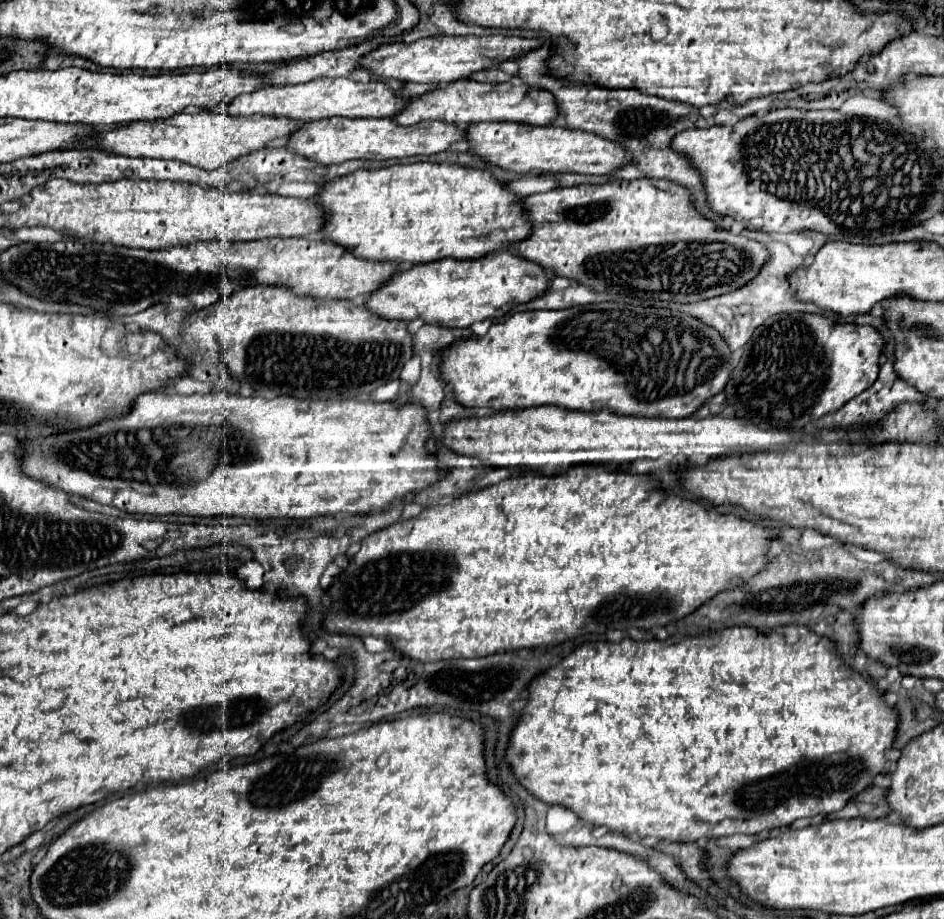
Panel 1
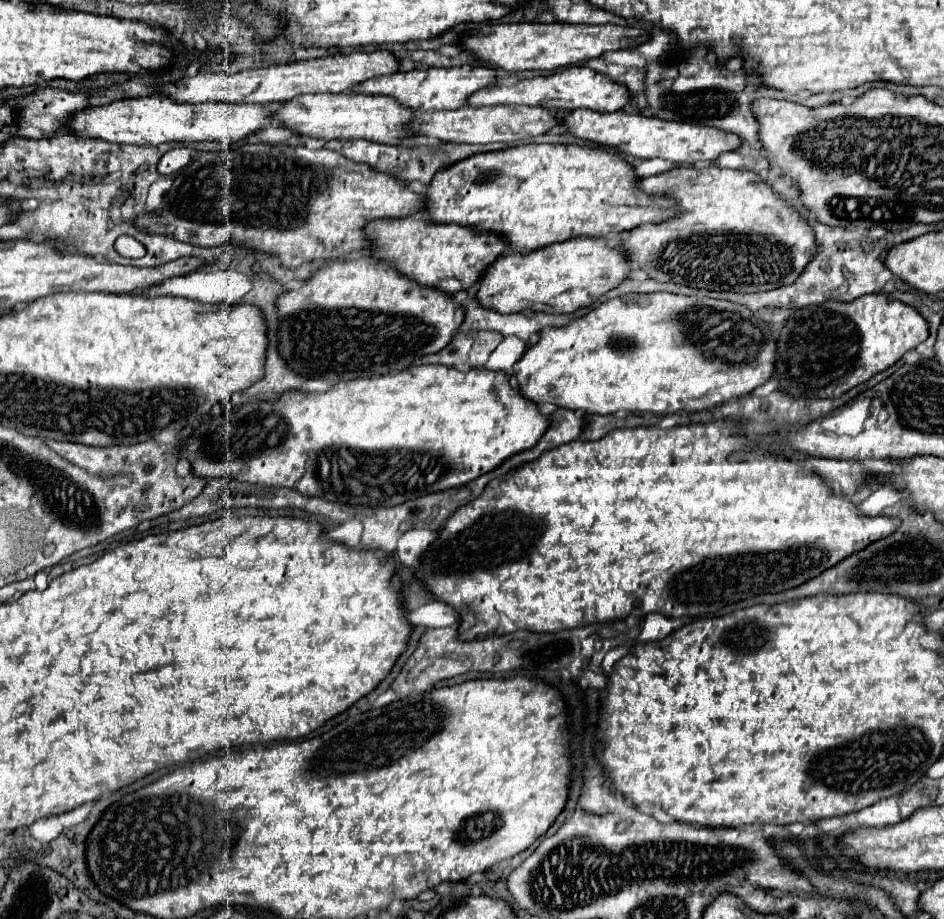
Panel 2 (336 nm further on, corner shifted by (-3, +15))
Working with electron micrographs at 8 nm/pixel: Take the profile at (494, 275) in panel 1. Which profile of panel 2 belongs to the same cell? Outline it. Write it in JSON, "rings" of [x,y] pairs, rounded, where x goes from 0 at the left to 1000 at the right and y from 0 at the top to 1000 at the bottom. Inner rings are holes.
{"rings":[[[605,259],[601,263],[590,263],[558,276],[531,276],[507,303],[503,326],[512,335],[531,342],[554,337],[605,342],[615,333],[628,331],[643,316],[658,309],[664,296],[666,289],[658,270],[645,270],[639,259]]]}

